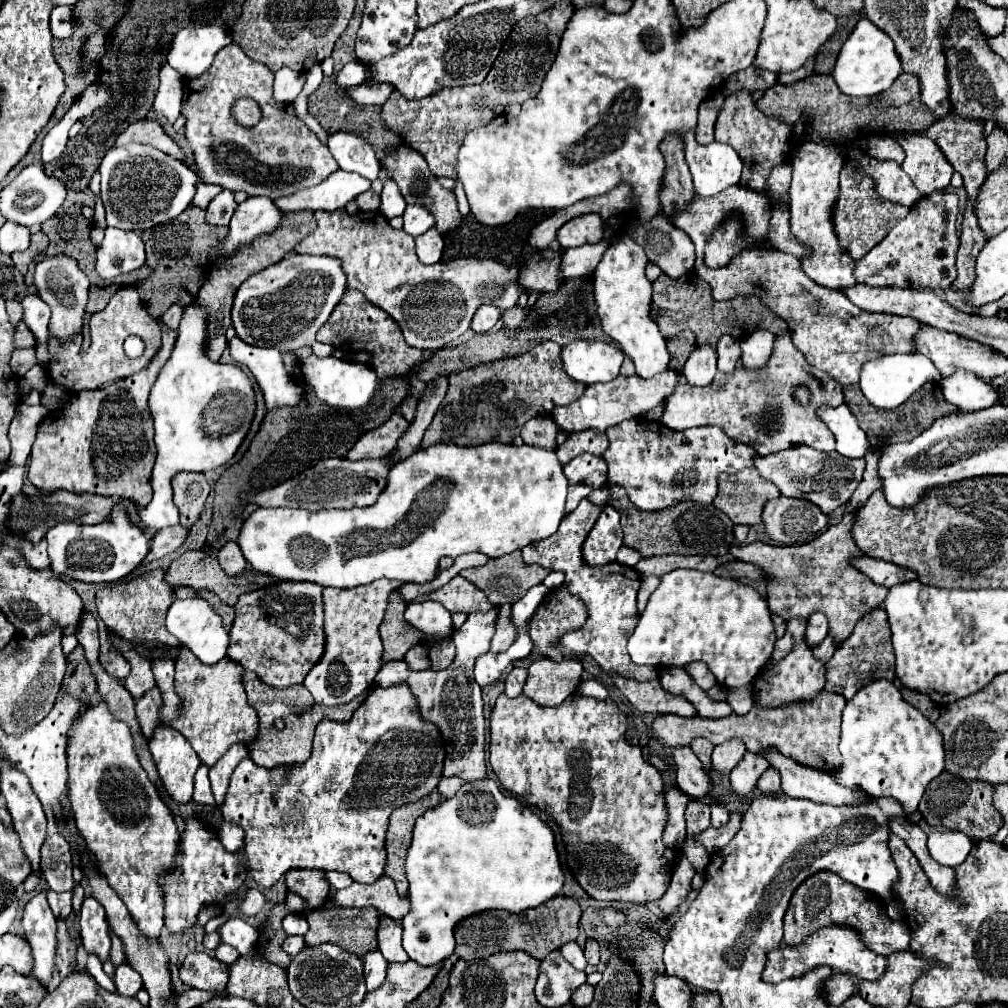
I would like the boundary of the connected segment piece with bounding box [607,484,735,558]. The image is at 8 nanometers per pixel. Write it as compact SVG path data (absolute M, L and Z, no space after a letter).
M609 484L609 502L621 514L621 528L625 534L625 546L635 548L649 556L661 554L699 554L699 556L723 556L735 544L733 538L733 522L723 514L719 508L713 506L713 520L711 520L711 504L697 504L697 502L679 502L677 506L659 510L659 512L643 512L631 504L625 490L619 486Z

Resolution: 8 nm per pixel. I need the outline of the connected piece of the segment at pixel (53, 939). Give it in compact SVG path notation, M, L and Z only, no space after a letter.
M47 890L39 892L25 904L21 926L33 954L31 978L41 984L49 984L57 958L57 918L49 908Z

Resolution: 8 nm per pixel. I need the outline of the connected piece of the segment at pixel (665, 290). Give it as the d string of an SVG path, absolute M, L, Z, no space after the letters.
M661 274L653 282L653 302L651 302L651 320L659 326L661 336L667 340L681 334L683 330L691 330L697 338L697 346L711 346L717 348L719 336L731 334L737 340L743 340L743 336L757 332L757 330L769 330L775 336L787 332L787 324L775 314L767 310L757 298L731 298L725 302L717 302L711 296L711 286L705 280L699 280L699 276L685 274L677 280L671 280L667 274Z

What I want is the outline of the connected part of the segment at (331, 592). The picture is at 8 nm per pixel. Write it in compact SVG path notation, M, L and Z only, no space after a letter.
M383 578L351 590L341 590L341 588L323 590L327 644L319 664L311 668L311 672L303 682L307 690L313 694L317 704L323 704L323 706L347 704L373 684L375 672L379 672L379 668L383 666L383 660L381 660L383 646L379 636L379 624L383 622L389 594L397 586L401 586L401 582Z

